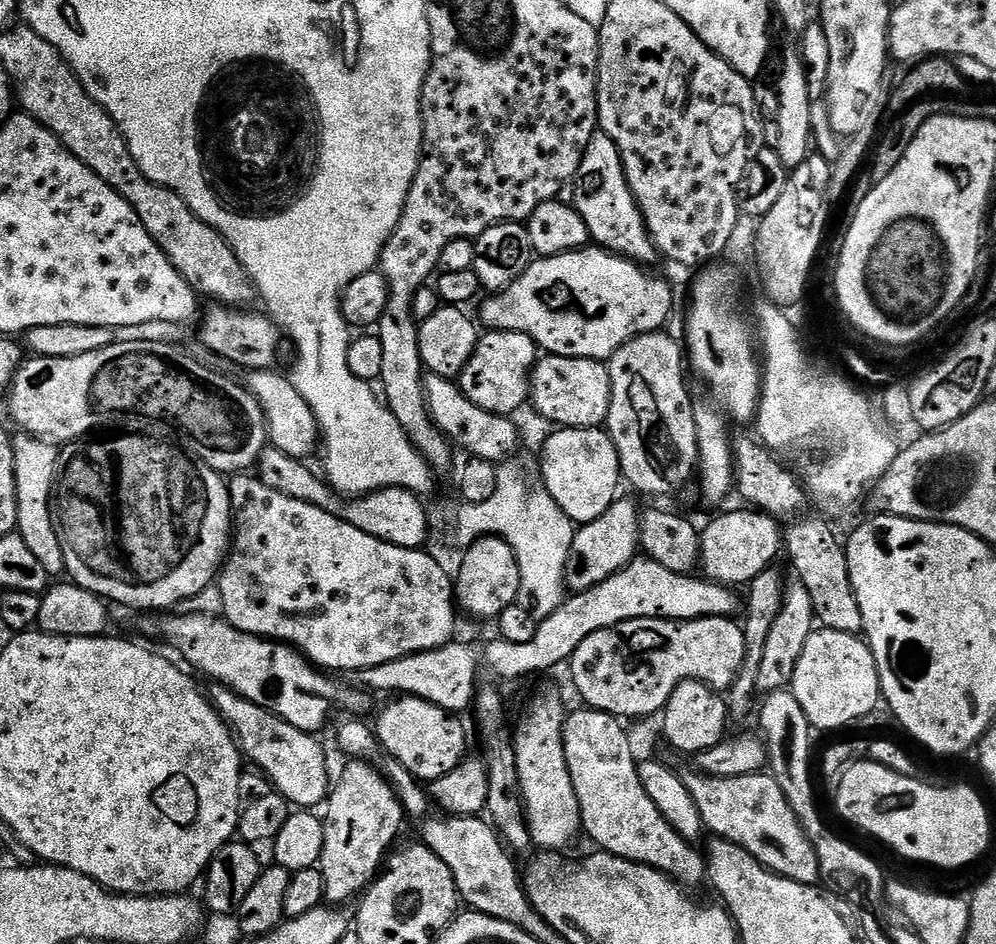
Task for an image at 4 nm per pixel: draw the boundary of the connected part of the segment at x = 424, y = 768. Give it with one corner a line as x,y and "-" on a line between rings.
401,695
392,698
374,723
379,747
393,756
410,774
421,782
431,782
450,774
454,766
466,759
468,736
452,712
417,696

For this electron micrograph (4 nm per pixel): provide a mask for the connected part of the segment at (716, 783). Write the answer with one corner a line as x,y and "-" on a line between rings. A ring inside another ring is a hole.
688,770
683,777
705,829
713,832
713,837
742,846
757,862
787,880
815,885
821,879
814,846
794,810
790,810
790,802
786,802
786,794
782,794
775,776
705,776
702,772

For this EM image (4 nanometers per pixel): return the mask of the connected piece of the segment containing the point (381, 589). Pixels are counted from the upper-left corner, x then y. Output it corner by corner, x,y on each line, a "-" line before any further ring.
236,474
231,477
230,480
230,495
232,497
232,518
234,521
234,535
230,540
230,551
227,553
226,559
222,565
222,571
218,576
218,587
222,594
222,602
224,603
224,611
222,613
223,619
227,620
228,623
233,624
238,630
242,630
246,634
251,636
263,636
266,640
274,640
277,642
283,642
297,650
303,655
307,656
313,664
316,665
317,669
327,670
332,674
340,674
336,672
351,672
351,674
357,674
363,671
365,668
382,666
383,663
394,662
396,659
402,659
404,656
416,655
419,652
433,651
435,648
444,647
454,640
457,635
456,632
456,614
458,615
457,600
454,595
454,580
434,557
428,553
428,550
421,550
419,548
403,548
402,546
394,546
390,542
382,542
378,538
374,538
370,534
366,534
362,530
358,530
353,524
346,523
345,520
340,517
330,514
326,510
322,510
318,506
314,506
310,502
302,502
298,498
290,498
286,494
278,494
278,490
270,490
270,486
266,486
252,474

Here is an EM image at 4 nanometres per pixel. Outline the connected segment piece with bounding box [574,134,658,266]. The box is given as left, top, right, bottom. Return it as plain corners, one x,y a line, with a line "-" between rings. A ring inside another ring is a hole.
593,136
588,149
584,151
580,169
576,171
575,188
576,213
584,219
589,237
599,247
607,248
617,256
625,256
627,260
635,260
641,266
652,266
648,264
658,260
656,248
648,237
644,215
632,197
632,191
624,177
624,167
620,164
620,155
609,136

